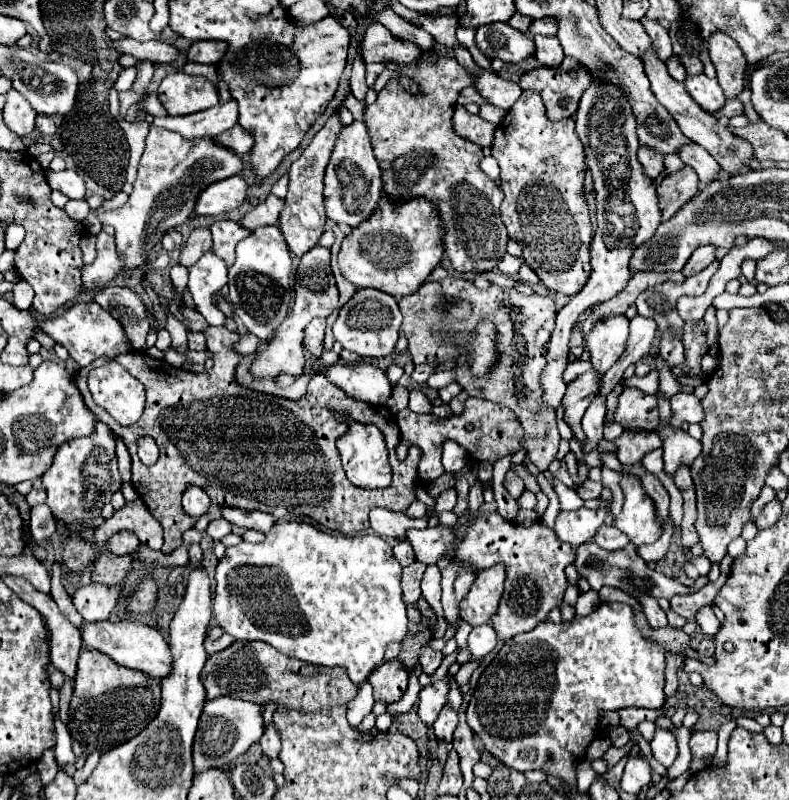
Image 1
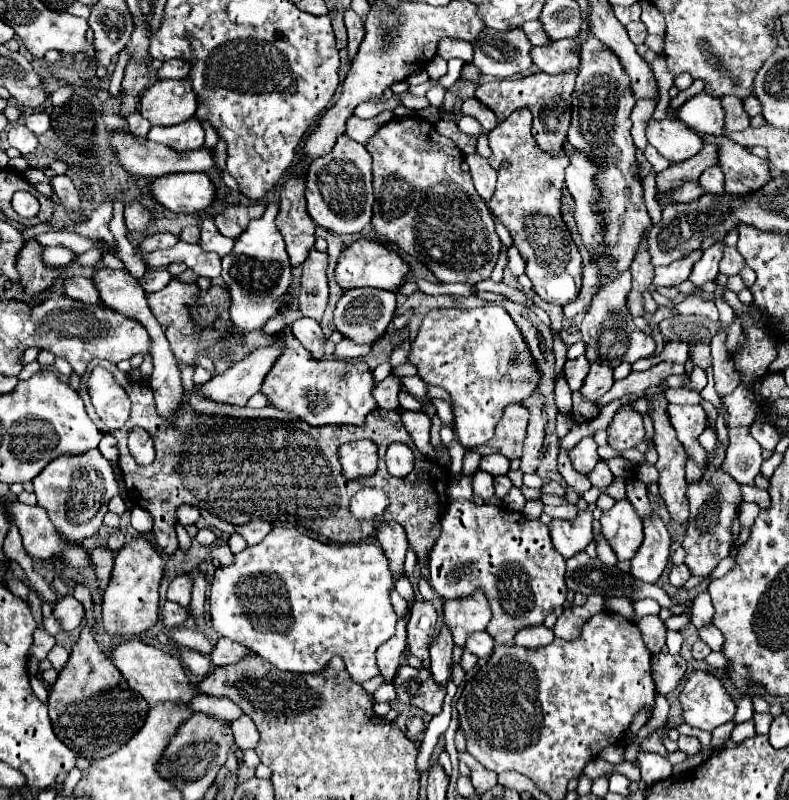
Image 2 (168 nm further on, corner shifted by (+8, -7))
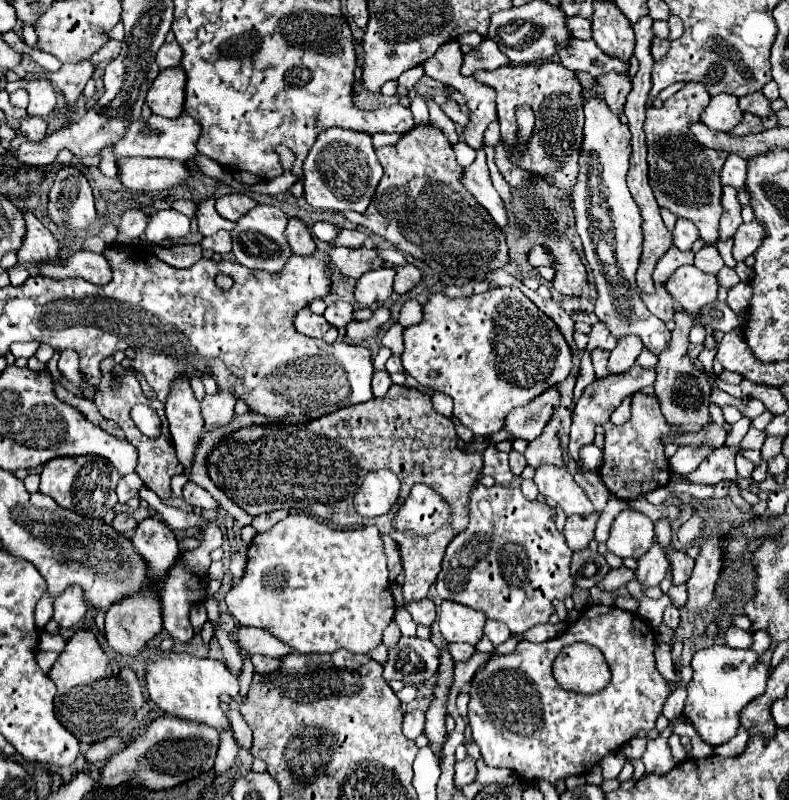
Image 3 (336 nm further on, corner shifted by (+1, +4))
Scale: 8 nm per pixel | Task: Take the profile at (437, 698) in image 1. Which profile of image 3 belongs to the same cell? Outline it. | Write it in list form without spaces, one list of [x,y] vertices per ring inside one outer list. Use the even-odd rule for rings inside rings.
[[[412,710],[408,714],[404,714],[404,724],[402,724],[404,736],[410,740],[416,740],[422,732],[424,732],[424,712],[420,710]]]

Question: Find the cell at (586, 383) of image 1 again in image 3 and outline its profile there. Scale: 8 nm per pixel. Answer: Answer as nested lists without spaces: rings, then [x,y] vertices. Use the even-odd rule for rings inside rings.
[[[628,336],[624,340],[620,340],[616,344],[616,348],[610,352],[610,358],[608,358],[608,370],[610,374],[620,374],[620,372],[626,372],[638,358],[638,354],[642,352],[642,344],[640,340],[636,340],[636,336]]]

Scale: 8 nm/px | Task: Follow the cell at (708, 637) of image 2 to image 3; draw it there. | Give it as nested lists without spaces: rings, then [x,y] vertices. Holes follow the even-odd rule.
[[[728,626],[724,630],[724,640],[730,648],[750,648],[752,644],[752,634],[738,628],[738,626]]]

